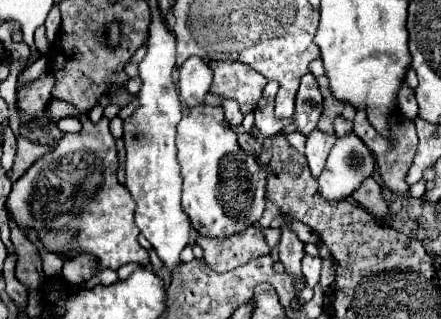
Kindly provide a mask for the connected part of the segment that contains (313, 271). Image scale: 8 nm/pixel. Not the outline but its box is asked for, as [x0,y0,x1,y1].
[302,254,322,288]

